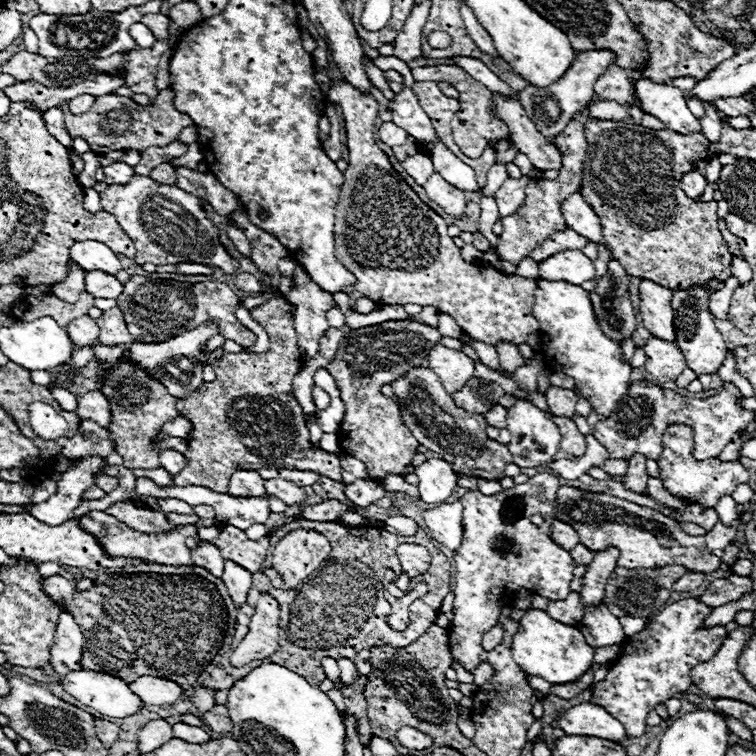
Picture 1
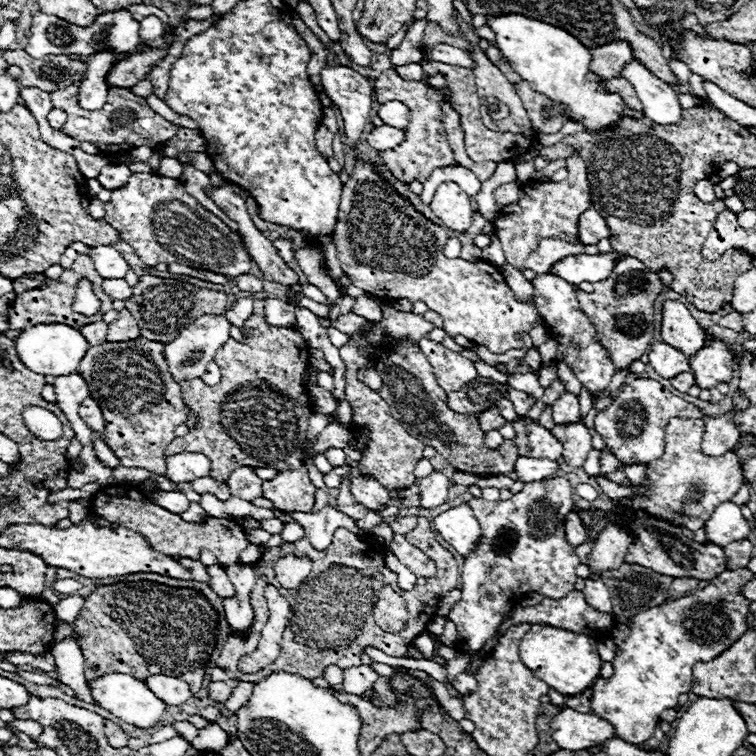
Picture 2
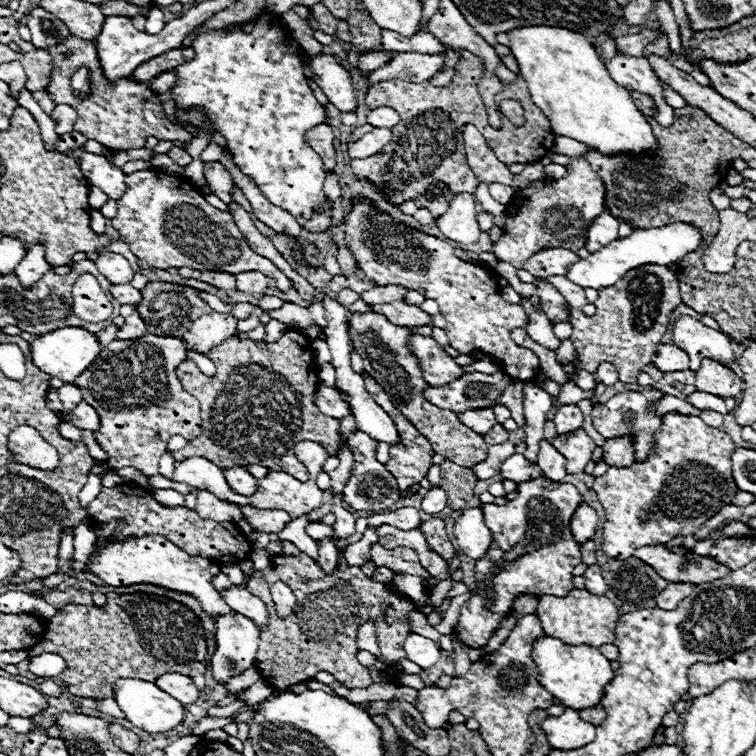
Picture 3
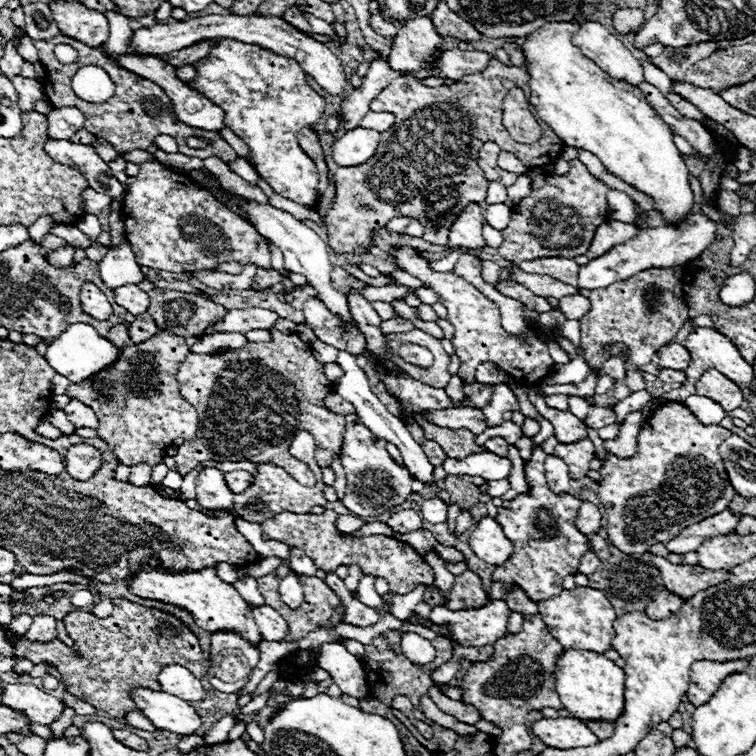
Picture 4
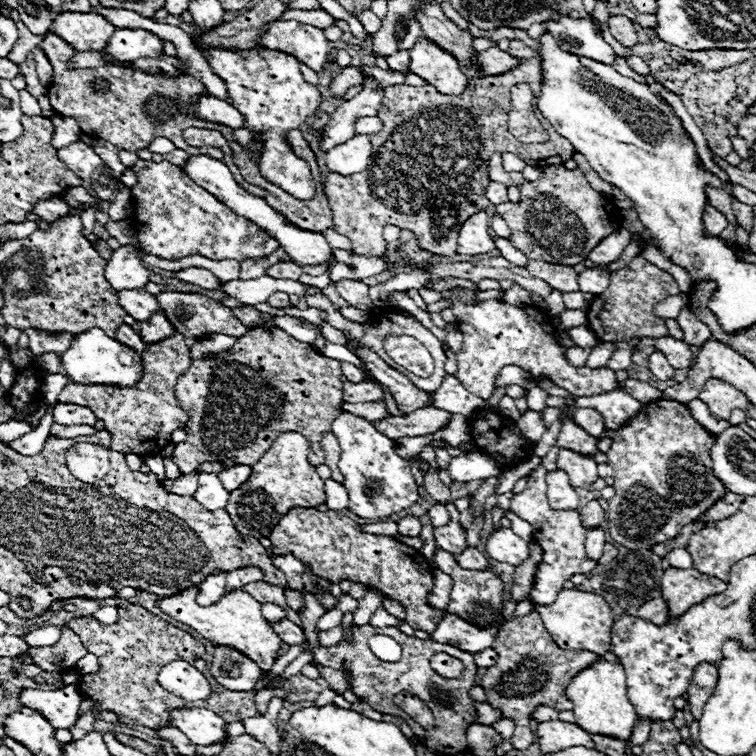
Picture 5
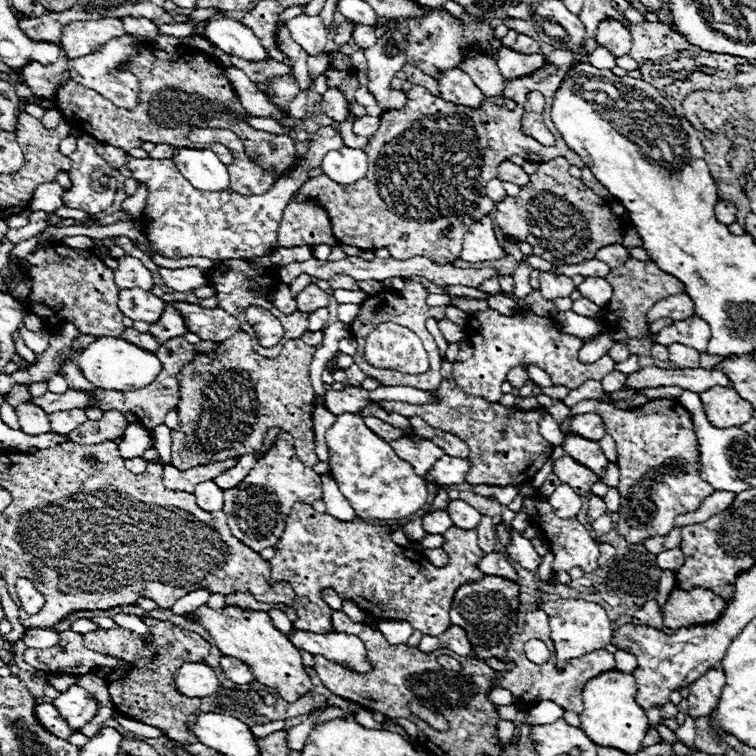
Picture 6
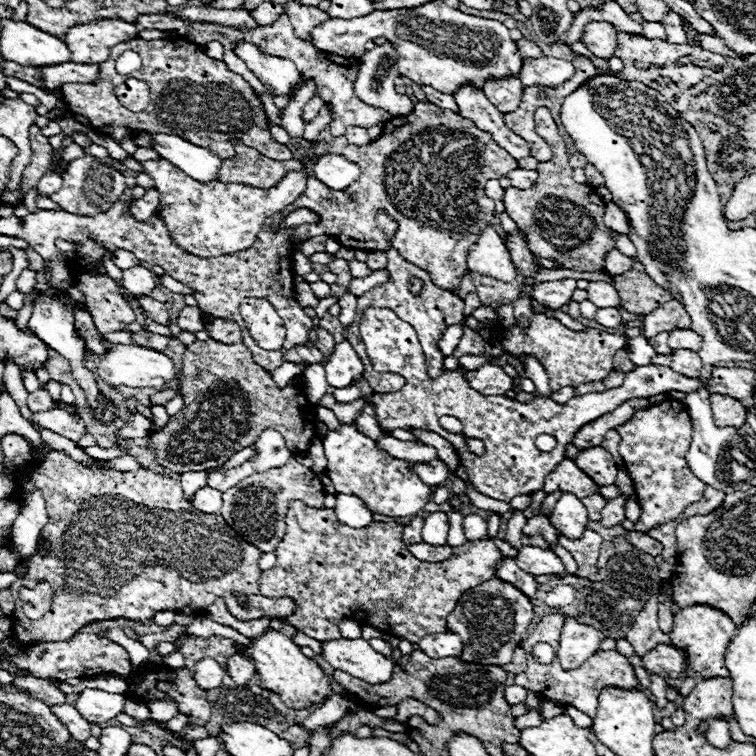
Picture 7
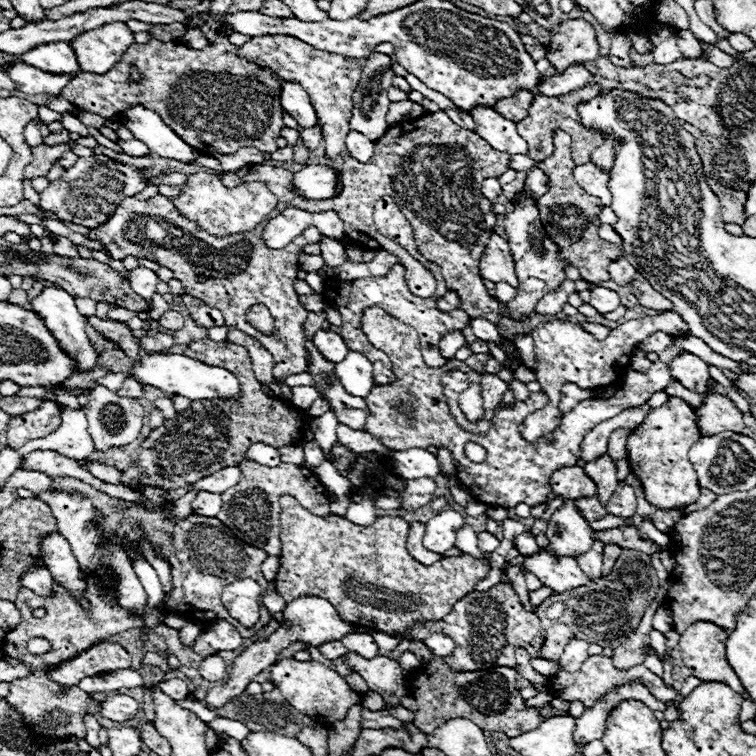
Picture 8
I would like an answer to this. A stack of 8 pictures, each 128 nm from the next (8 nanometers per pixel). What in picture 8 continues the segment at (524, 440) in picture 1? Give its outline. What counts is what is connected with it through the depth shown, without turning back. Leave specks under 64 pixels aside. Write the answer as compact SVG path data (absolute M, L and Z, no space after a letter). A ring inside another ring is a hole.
M566 500L560 510L554 512L552 520L548 522L546 536L550 544L546 548L540 548L540 552L552 552L554 556L568 556L576 558L580 554L586 554L592 546L590 526L580 514L580 510L574 506L572 500Z

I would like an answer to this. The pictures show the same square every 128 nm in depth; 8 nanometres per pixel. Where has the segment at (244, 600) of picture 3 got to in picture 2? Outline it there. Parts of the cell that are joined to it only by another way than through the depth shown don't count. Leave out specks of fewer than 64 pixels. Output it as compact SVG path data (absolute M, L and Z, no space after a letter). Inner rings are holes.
M208 566L208 572L210 572L210 576L212 576L212 588L214 588L214 592L216 592L220 598L232 598L232 596L236 596L234 586L230 584L228 576L224 574L224 568Z

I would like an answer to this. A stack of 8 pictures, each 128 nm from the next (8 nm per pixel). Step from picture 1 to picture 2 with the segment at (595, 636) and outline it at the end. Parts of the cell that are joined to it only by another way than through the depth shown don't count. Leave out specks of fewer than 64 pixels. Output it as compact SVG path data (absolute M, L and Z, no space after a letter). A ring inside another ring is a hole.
M588 576L584 582L586 582L586 588L582 592L584 592L588 604L592 604L594 608L600 608L600 612L612 612L610 592L608 592L608 586L602 582L602 578Z

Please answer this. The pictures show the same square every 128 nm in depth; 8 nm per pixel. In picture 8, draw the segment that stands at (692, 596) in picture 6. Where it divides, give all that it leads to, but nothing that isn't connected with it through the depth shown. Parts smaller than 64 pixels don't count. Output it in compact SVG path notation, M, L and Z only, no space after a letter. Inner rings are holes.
M700 622L692 624L692 628L680 636L678 646L692 676L700 680L716 680L728 684L738 694L746 694L740 678L726 660L726 638L728 632L724 632L720 626Z

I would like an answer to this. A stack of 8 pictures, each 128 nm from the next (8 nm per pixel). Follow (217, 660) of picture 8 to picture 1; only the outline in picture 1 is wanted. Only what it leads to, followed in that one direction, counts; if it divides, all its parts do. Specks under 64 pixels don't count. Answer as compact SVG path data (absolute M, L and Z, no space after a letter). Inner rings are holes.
M140 676L130 684L130 688L146 702L152 706L164 706L164 704L174 704L182 696L182 686L166 680L166 678L156 678L156 676Z

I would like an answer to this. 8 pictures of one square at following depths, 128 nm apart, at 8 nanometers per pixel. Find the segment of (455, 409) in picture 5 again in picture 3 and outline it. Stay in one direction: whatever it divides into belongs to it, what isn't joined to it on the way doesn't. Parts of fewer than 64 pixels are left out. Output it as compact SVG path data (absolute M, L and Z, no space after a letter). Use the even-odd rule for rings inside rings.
M493 357L493 360L490 358L484 358L469 366L464 366L462 367L462 369L465 373L478 371L478 372L482 372L485 374L494 374L502 370L502 368L500 368L499 360L496 360L496 358L494 357Z

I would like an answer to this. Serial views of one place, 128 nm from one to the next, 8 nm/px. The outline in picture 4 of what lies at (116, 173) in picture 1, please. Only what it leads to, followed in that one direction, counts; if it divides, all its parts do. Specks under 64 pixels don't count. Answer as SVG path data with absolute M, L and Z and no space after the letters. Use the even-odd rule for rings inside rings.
M12 76L10 78L18 96L20 96L20 108L24 110L32 110L32 104L36 100L42 100L44 98L44 92L42 92L42 84L34 78L22 78L22 76ZM48 140L44 150L52 160L60 160L60 164L68 164L78 168L80 174L88 180L90 188L110 198L116 198L124 192L122 184L112 176L108 164L96 154L96 150L88 144L74 144L68 140Z

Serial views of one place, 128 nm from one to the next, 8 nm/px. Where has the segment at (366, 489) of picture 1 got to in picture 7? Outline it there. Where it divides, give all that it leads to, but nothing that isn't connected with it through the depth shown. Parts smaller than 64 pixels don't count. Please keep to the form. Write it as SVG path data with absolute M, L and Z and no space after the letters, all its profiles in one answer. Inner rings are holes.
M344 424L338 430L328 430L328 434L324 436L324 454L328 458L326 474L332 480L336 492L358 496L374 514L418 514L432 498L432 490L408 468L408 462L392 458L390 454L378 450L374 446L374 440L360 434L354 426Z

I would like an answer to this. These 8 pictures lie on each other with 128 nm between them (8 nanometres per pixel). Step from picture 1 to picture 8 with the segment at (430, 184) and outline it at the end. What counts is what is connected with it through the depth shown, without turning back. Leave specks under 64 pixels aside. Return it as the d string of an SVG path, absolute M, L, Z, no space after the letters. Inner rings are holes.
M498 234L490 236L488 248L480 260L480 274L490 282L506 282L510 286L518 286L518 276L514 270L514 256L510 252L508 240L500 238Z

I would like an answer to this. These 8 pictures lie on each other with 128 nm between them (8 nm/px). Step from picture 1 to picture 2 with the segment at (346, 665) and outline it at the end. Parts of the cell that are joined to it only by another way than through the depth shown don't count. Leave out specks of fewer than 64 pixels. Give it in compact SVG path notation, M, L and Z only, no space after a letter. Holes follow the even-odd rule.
M362 664L362 666L356 666L356 668L348 668L344 670L344 692L348 694L362 694L366 692L370 686L374 686L374 682L380 678L378 672L374 672L370 666Z

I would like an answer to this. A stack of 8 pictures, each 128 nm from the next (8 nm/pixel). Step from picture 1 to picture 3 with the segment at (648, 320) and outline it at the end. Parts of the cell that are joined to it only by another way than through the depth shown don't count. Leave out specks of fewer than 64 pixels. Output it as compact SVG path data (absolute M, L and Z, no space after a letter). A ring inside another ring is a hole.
M680 316L674 322L672 336L674 344L684 348L684 352L688 352L692 372L700 368L700 362L704 358L716 360L728 368L732 366L732 362L736 362L730 338L724 332L708 328L690 316Z

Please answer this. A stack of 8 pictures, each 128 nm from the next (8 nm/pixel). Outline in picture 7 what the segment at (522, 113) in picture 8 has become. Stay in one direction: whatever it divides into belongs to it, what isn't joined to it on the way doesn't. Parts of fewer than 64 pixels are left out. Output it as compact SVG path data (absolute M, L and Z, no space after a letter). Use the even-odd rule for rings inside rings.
M506 78L506 80L490 80L484 86L484 94L488 100L500 110L500 112L514 112L520 106L524 84L518 78Z

